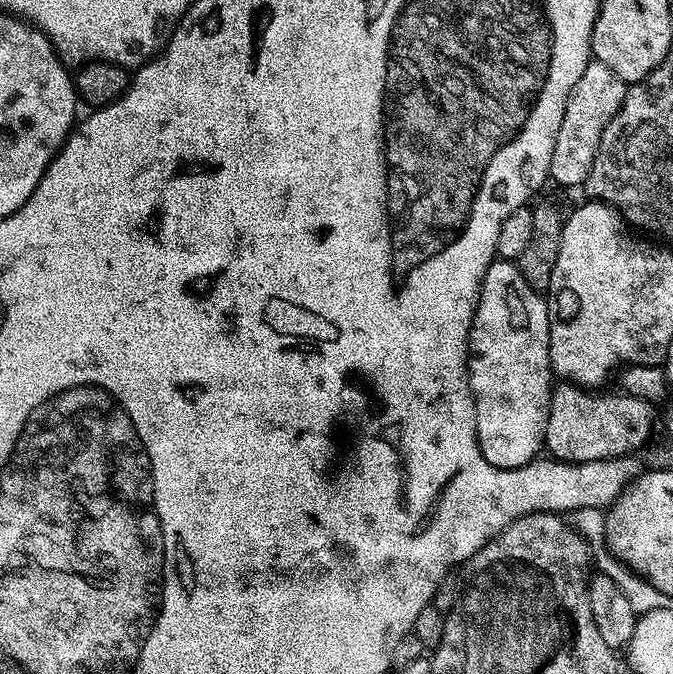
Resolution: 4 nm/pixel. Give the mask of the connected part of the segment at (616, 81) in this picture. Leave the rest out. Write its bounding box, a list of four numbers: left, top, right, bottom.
[549,59,629,188]

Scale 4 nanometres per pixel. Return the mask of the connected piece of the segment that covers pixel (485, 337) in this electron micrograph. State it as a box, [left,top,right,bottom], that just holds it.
[468,261,554,468]

